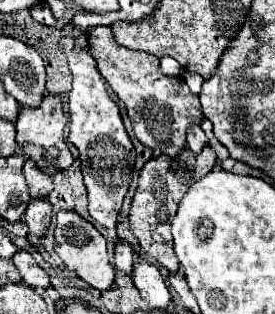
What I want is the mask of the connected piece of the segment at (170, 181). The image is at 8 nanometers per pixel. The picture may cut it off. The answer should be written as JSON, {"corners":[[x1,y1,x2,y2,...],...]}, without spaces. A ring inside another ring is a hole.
{"corners":[[207,144,201,154,193,154,189,148,181,150,177,158,165,158,163,154,159,158,151,158,143,164,141,174,139,174,139,184,131,202,131,212,129,212,129,222,131,222,131,232,137,236,141,250,159,266,163,266,169,272,179,270,177,256,173,252,173,240,171,240,171,220,177,212,181,196,187,192,189,186,193,186,199,178,209,174,213,166,217,164,217,154,215,150]]}

